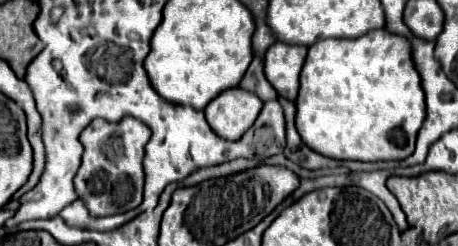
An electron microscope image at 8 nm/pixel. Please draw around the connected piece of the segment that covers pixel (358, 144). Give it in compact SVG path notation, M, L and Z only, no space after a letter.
M382 28L356 40L312 44L300 74L296 108L300 136L324 156L362 162L408 158L426 118L422 80L412 60L410 40Z

